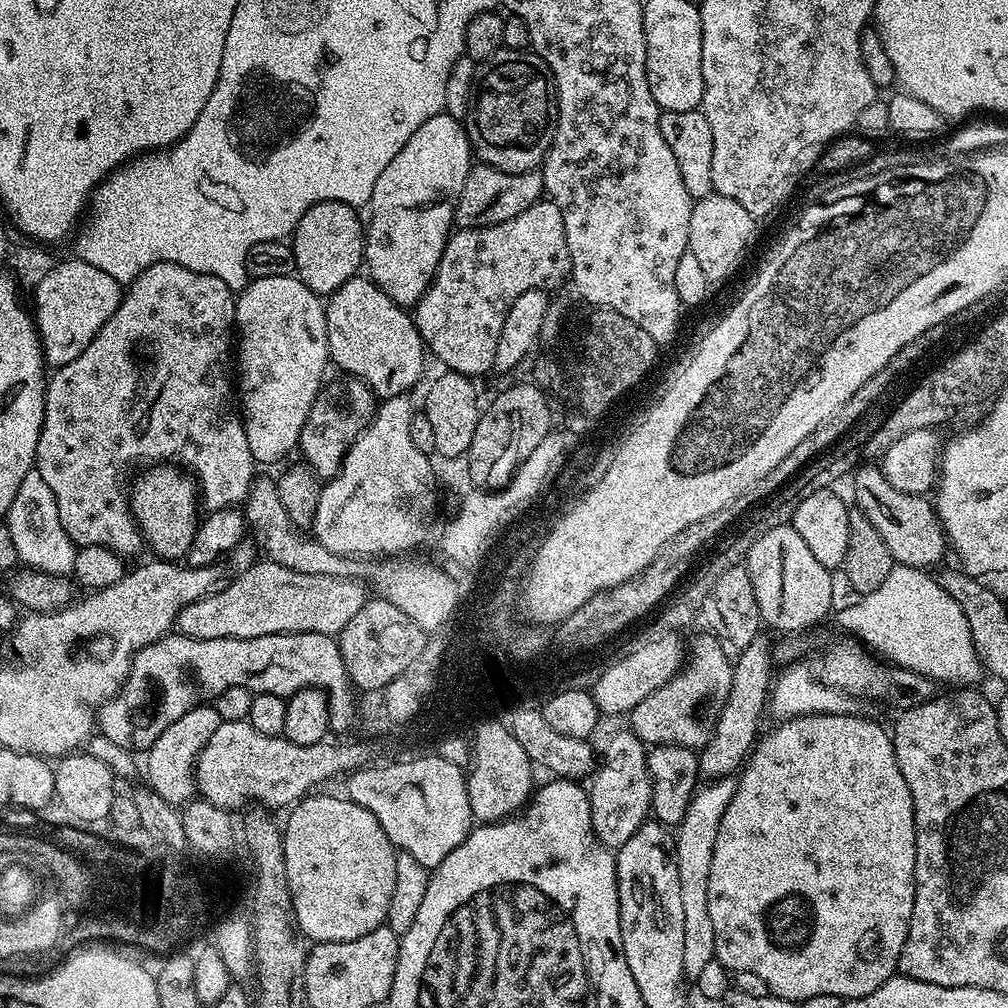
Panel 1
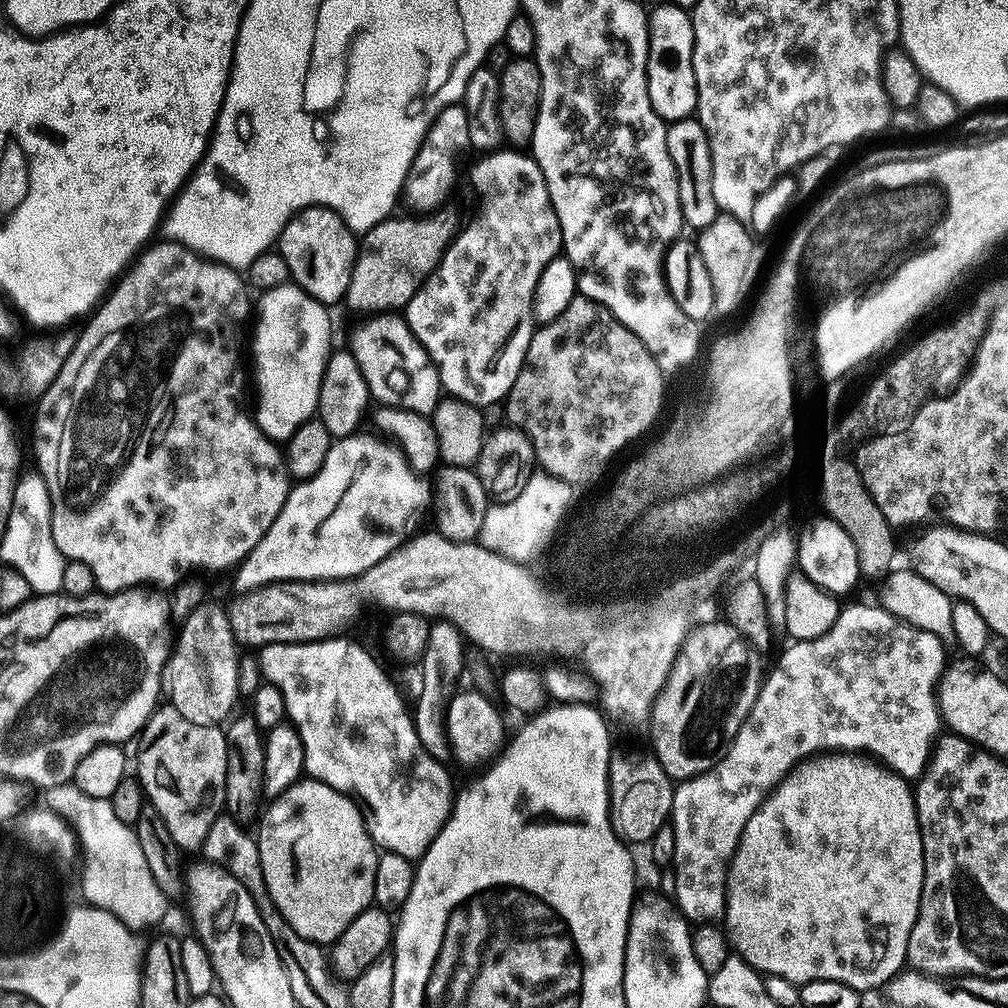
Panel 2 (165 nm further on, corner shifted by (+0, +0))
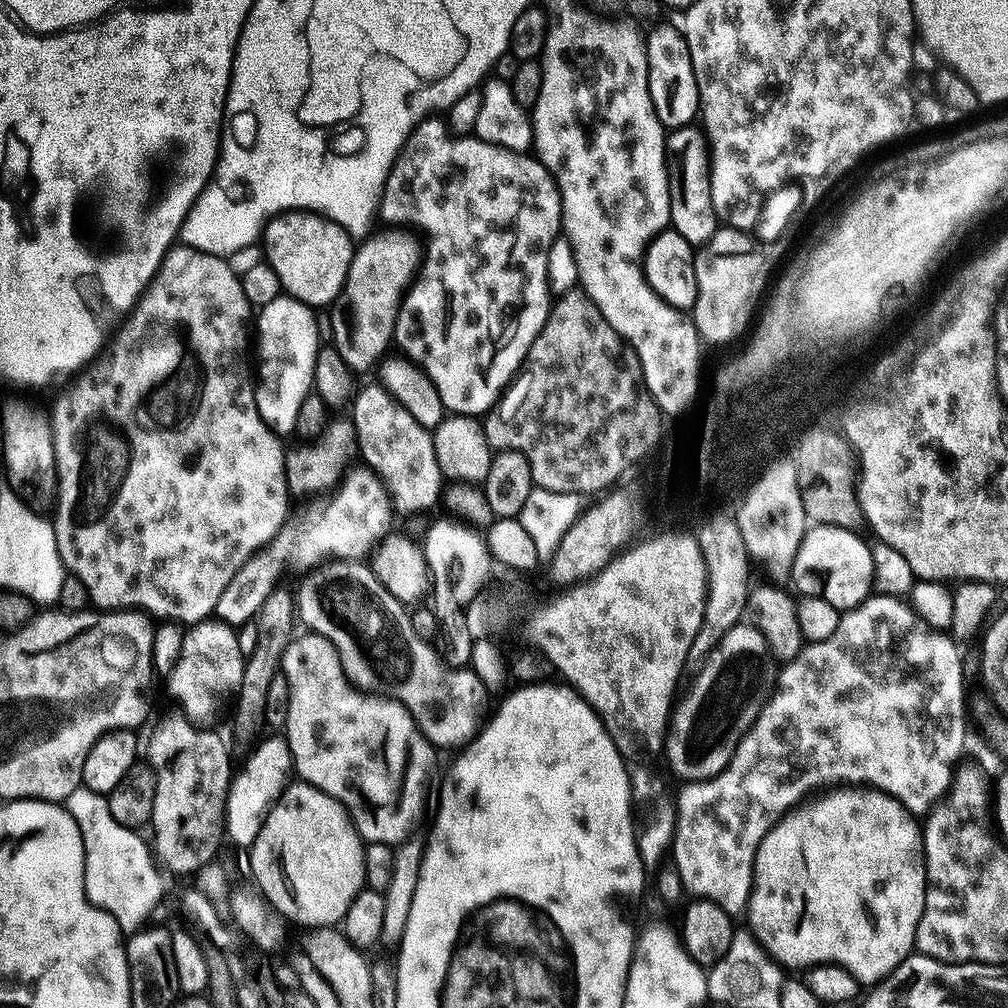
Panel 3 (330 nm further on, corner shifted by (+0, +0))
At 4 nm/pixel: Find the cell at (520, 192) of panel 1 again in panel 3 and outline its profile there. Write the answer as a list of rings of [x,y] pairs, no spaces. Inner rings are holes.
[[[382,230],[366,236],[353,251],[344,290],[336,297],[330,314],[332,346],[353,373],[377,365],[396,331],[400,301],[422,263],[422,244],[408,232]]]

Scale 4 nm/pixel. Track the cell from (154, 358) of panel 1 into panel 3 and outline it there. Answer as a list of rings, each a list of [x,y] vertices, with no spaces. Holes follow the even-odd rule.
[[[173,243],[153,274],[152,281],[140,293],[140,299],[123,317],[124,325],[117,330],[116,337],[107,341],[103,351],[52,404],[50,439],[56,460],[56,516],[52,520],[52,529],[65,569],[71,575],[82,578],[89,601],[97,604],[100,610],[143,610],[153,617],[164,616],[160,618],[184,626],[211,617],[218,606],[218,598],[222,598],[222,590],[230,586],[240,567],[257,552],[267,549],[285,520],[289,519],[290,493],[284,472],[286,448],[280,445],[283,444],[281,437],[268,428],[258,414],[254,368],[248,365],[250,321],[254,316],[254,306],[246,294],[242,294],[237,269],[232,269],[228,263],[225,257],[191,248],[188,244]]]

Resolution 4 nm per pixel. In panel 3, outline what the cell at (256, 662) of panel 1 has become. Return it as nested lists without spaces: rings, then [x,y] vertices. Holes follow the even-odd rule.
[[[315,634],[297,635],[293,638],[284,651],[282,661],[282,674],[288,683],[290,690],[290,714],[288,720],[284,723],[283,731],[286,733],[288,748],[292,752],[292,763],[294,772],[303,783],[312,784],[318,790],[322,790],[326,794],[338,801],[351,816],[354,826],[360,831],[360,839],[368,844],[391,844],[399,846],[413,835],[412,832],[416,828],[416,823],[420,820],[420,815],[424,812],[424,795],[428,792],[428,779],[432,776],[432,767],[436,764],[437,749],[427,740],[422,733],[420,727],[416,724],[416,719],[404,709],[403,704],[395,698],[384,696],[367,696],[364,692],[359,692],[354,685],[348,681],[346,673],[346,665],[340,660],[340,656],[336,652],[336,647],[326,638]]]

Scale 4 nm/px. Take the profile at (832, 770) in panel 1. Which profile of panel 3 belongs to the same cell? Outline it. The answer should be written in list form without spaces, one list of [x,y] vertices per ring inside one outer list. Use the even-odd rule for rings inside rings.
[[[836,786],[833,788],[836,788],[833,792],[828,792],[825,796],[818,797],[817,800],[809,799],[793,808],[791,812],[786,812],[784,817],[769,828],[762,838],[752,867],[752,892],[748,895],[746,909],[749,924],[747,927],[755,936],[756,941],[764,947],[764,951],[785,969],[807,970],[818,964],[836,964],[856,977],[861,985],[875,986],[909,956],[916,942],[918,922],[922,918],[924,909],[924,892],[928,889],[928,875],[924,869],[924,837],[917,817],[907,812],[888,793],[871,786]]]

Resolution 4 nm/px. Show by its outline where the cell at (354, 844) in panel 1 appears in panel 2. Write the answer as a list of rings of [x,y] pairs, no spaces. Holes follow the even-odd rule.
[[[301,778],[296,783],[291,784],[281,796],[275,797],[263,809],[262,819],[259,821],[258,839],[256,845],[260,851],[260,861],[262,862],[262,874],[266,878],[266,886],[270,890],[270,898],[274,898],[274,906],[286,918],[286,922],[296,933],[304,940],[310,940],[313,944],[321,946],[331,945],[350,926],[358,914],[362,914],[373,903],[372,895],[374,894],[374,876],[378,866],[378,849],[376,843],[372,841],[372,835],[368,833],[368,828],[364,824],[364,814],[359,804],[351,796],[343,796],[338,790],[334,790],[329,784],[323,784],[320,780],[311,778]]]

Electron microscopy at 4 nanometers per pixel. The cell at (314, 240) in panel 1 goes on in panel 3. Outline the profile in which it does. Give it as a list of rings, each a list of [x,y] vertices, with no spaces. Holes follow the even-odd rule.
[[[293,210],[273,216],[264,226],[263,259],[278,274],[280,287],[295,300],[309,306],[331,305],[341,291],[354,251],[353,237],[341,224],[335,224],[327,216],[307,210]]]

